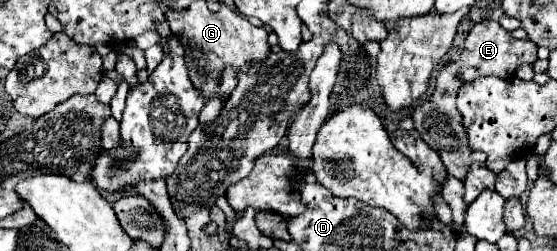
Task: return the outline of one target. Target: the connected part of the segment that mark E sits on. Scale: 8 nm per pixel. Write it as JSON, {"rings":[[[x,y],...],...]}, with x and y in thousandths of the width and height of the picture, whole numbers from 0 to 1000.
{"rings":[[[869,76],[862,92],[855,92],[847,108],[847,124],[840,131],[837,147],[837,187],[829,203],[829,219],[804,251],[783,307],[783,363],[779,378],[743,426],[740,442],[740,474],[743,474],[743,498],[747,498],[747,522],[754,530],[754,546],[765,562],[768,586],[776,586],[779,602],[790,610],[794,625],[794,649],[797,665],[804,673],[804,689],[819,713],[833,713],[840,697],[840,673],[847,649],[862,641],[869,649],[873,641],[873,618],[869,610],[855,610],[840,586],[840,554],[837,554],[837,514],[829,506],[829,466],[819,434],[819,371],[822,355],[847,323],[847,315],[858,315],[858,307],[876,307],[876,299],[890,299],[890,307],[901,307],[901,315],[916,315],[923,307],[926,275],[937,259],[937,251],[959,251],[966,227],[962,227],[962,203],[966,187],[955,171],[955,163],[930,163],[919,147],[916,124],[908,124],[894,84],[880,84],[880,76]]]}

